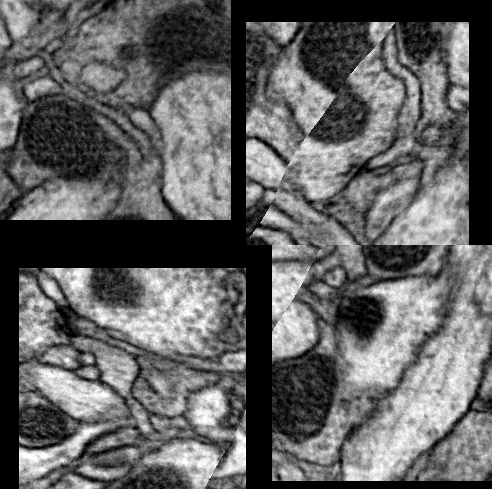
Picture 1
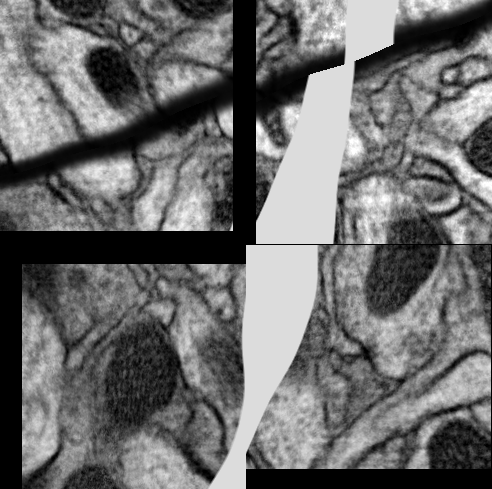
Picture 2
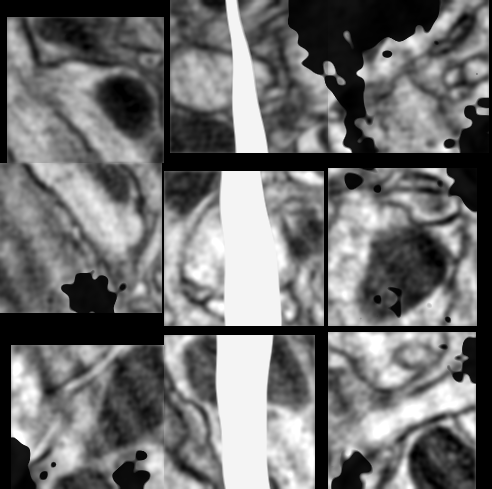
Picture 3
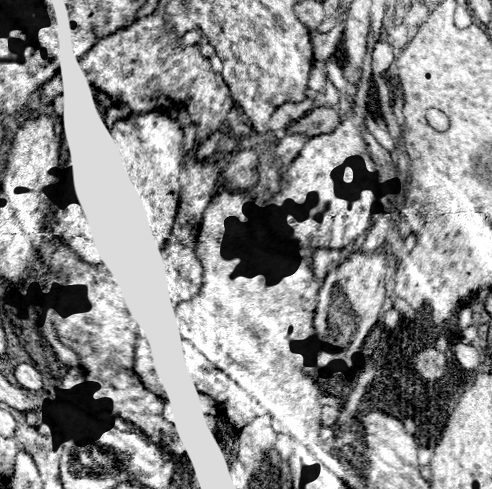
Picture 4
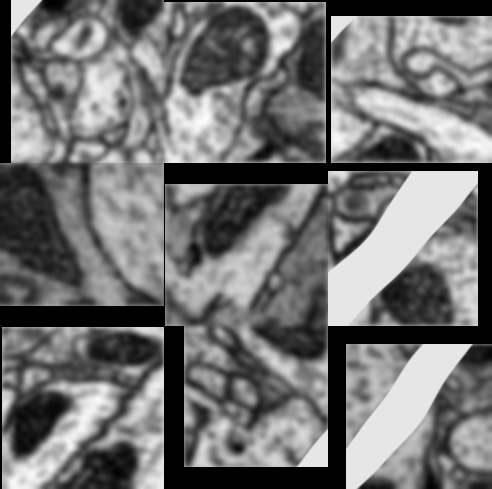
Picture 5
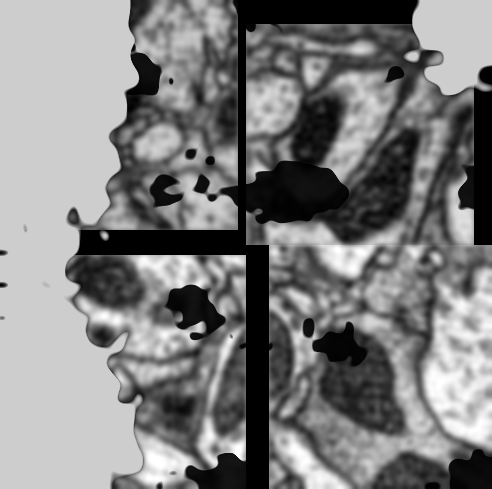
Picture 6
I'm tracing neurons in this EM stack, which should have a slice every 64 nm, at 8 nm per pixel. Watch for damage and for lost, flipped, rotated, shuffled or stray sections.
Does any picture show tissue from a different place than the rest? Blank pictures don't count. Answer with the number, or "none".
4

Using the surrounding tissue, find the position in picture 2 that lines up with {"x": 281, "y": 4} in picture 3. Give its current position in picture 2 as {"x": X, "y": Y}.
{"x": 273, "y": 34}

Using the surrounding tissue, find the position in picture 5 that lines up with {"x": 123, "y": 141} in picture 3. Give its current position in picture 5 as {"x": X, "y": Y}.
{"x": 44, "y": 446}

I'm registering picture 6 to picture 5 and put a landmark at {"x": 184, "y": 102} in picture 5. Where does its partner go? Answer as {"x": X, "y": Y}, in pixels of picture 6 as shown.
{"x": 211, "y": 441}

